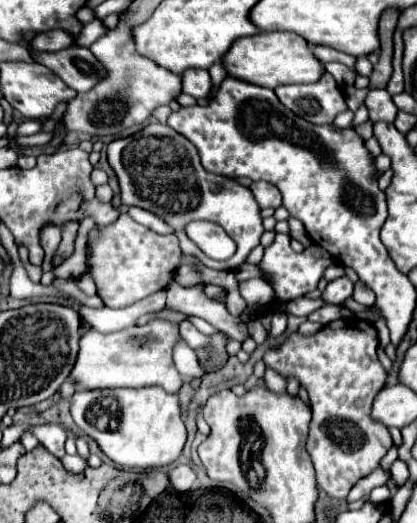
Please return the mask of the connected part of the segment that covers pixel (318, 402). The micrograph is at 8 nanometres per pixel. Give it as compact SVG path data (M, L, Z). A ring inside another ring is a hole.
M348 318L348 320L334 320L312 336L294 332L280 346L264 354L264 364L266 368L276 370L282 378L296 378L300 386L306 388L312 402L312 422L310 422L310 434L306 440L306 450L316 468L318 486L328 496L346 500L350 488L360 478L368 476L374 468L378 468L382 456L392 446L388 428L382 422L372 420L370 416L372 402L376 394L382 390L384 380L386 380L386 372L378 360L378 332L374 324L360 318Z

